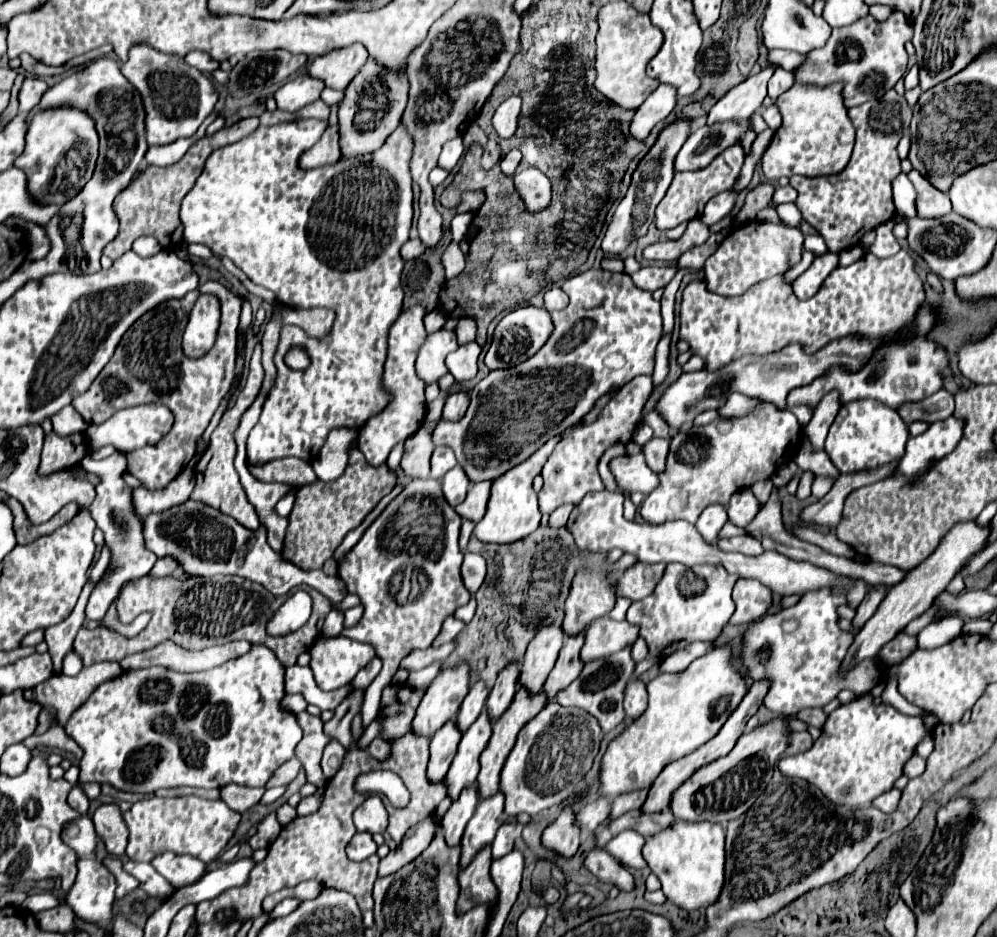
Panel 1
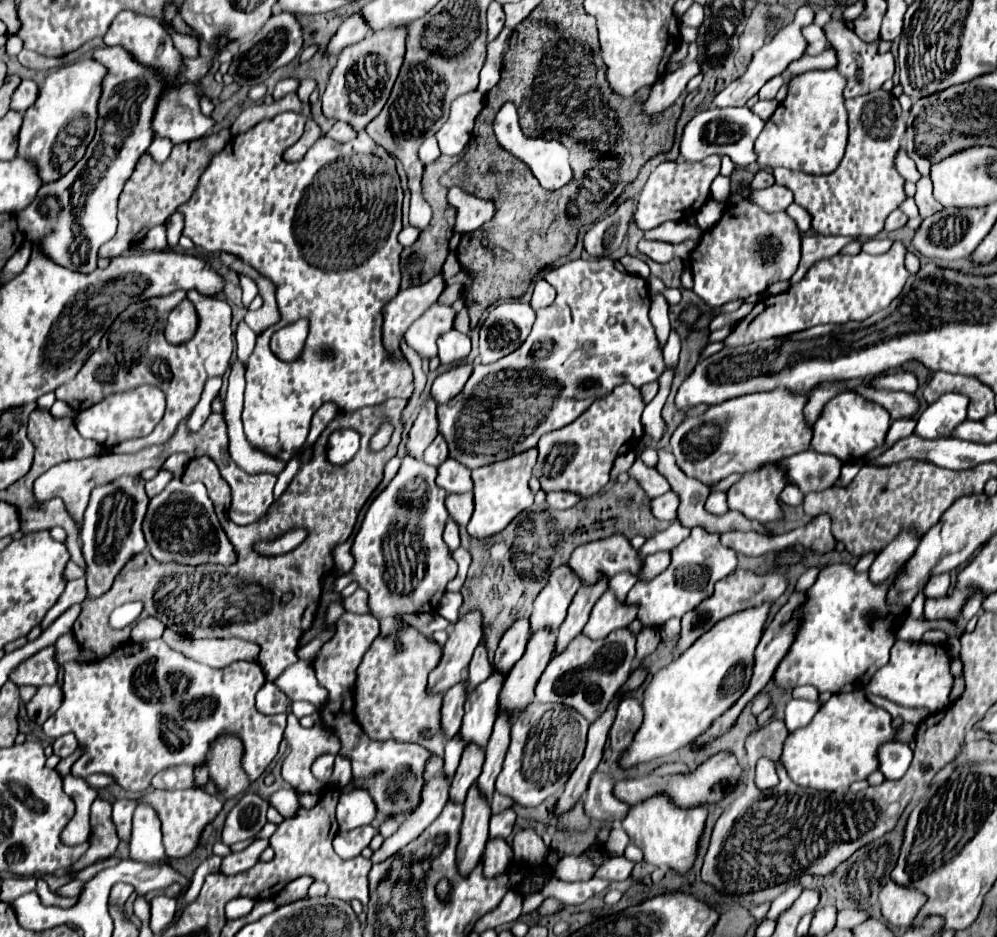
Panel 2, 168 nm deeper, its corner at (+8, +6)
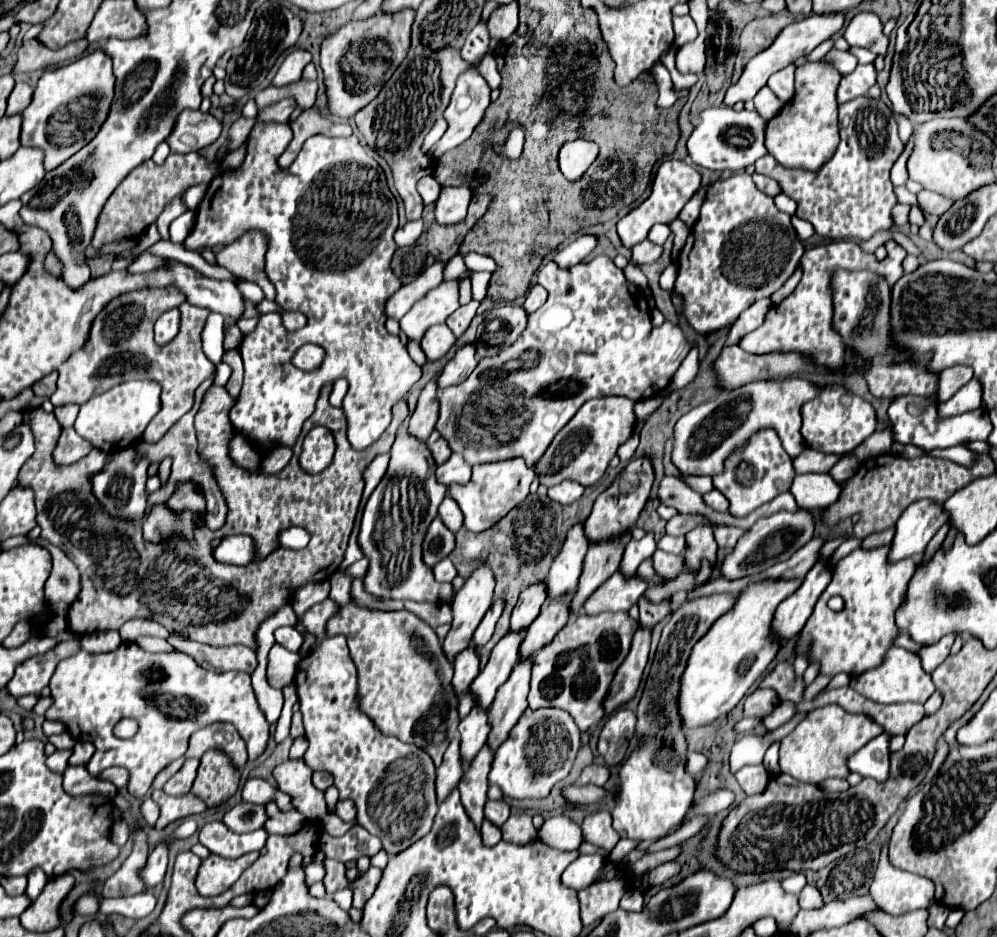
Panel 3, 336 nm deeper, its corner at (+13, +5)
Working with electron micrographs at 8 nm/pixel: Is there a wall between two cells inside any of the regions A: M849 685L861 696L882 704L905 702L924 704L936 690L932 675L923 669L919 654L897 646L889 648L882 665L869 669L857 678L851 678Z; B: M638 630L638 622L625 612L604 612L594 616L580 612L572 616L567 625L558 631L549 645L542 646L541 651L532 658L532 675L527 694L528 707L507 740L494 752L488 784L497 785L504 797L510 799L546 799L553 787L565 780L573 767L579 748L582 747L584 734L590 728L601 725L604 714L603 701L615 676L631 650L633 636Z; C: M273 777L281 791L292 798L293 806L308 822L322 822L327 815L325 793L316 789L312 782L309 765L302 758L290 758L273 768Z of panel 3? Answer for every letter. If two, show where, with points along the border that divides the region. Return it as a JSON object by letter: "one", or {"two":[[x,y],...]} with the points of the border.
{"A":"one","B":{"two":[[528,707],[554,706],[562,708],[572,717],[576,726],[584,733]]},"C":"one"}

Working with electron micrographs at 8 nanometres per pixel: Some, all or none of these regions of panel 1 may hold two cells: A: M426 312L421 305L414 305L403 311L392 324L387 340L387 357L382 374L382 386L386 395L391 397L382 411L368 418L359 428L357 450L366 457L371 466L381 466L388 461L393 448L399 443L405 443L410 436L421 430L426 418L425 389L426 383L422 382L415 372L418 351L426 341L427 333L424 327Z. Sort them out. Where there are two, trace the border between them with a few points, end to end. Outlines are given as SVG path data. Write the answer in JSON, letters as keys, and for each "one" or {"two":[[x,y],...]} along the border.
{"A":"one"}

